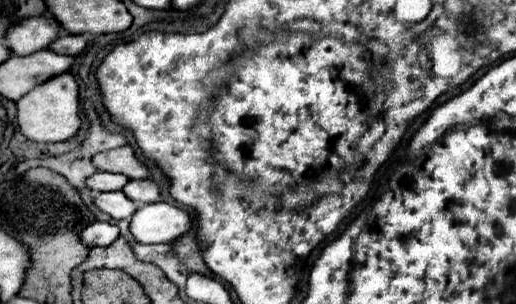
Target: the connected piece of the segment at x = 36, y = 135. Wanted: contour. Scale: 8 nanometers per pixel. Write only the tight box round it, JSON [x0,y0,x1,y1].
[17,74,81,142]

